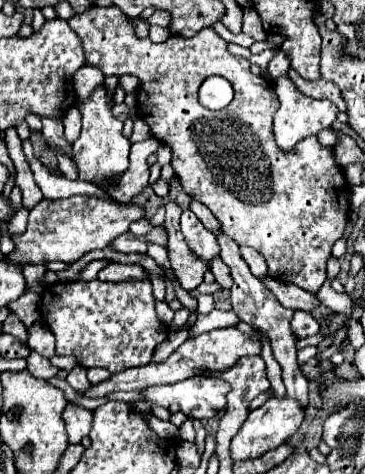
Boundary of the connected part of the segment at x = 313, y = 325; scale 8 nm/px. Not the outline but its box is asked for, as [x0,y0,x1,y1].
[291,310,319,338]

